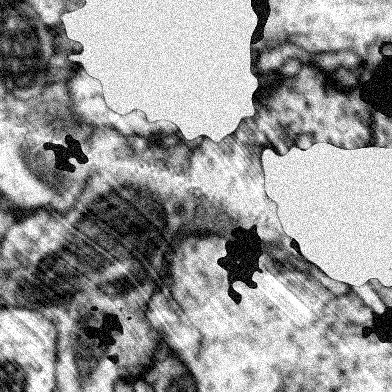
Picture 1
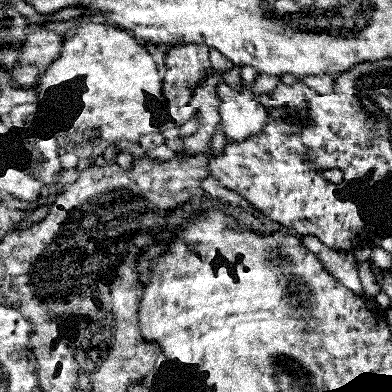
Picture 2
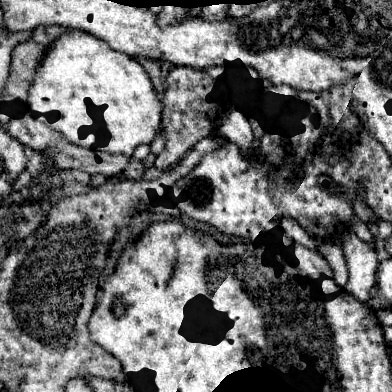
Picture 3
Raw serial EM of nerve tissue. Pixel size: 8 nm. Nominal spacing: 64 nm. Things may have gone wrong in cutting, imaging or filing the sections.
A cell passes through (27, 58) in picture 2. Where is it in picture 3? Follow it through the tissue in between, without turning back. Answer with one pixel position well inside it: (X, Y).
(25, 56)

